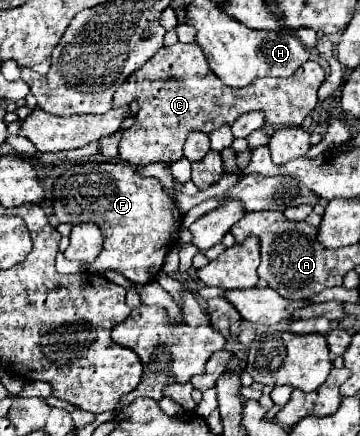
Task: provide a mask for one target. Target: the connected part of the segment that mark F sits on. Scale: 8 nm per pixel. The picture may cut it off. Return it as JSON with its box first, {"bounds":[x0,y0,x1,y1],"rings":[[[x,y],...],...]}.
{"bounds":[55,162,181,284],"rings":[[[127,162],[71,166],[55,182],[55,216],[61,222],[93,222],[103,232],[103,250],[87,266],[93,274],[105,276],[113,270],[135,284],[147,284],[161,272],[167,252],[179,240],[181,212],[175,200],[163,192],[157,178],[145,178]]]}

